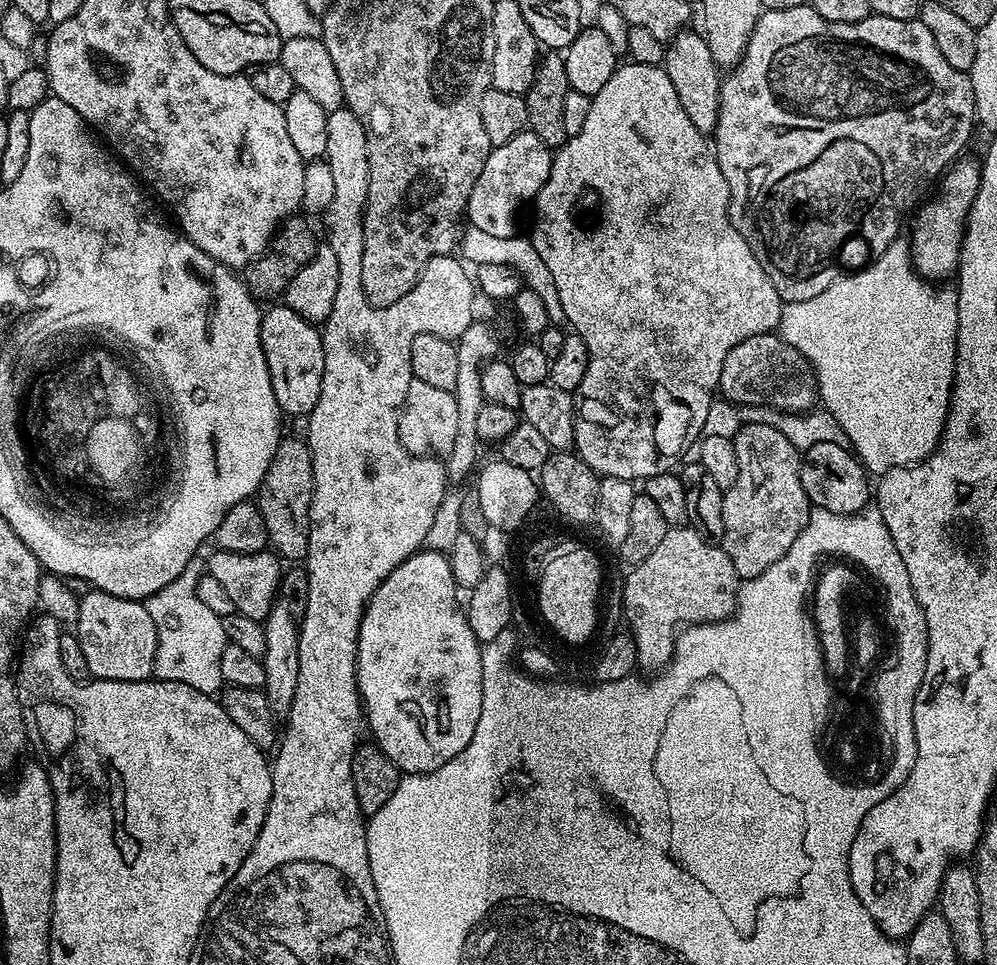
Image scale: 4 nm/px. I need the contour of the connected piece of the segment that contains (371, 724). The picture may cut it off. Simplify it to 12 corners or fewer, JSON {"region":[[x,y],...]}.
{"region":[[447,555],[364,605],[356,685],[401,773],[462,754],[481,641]]}

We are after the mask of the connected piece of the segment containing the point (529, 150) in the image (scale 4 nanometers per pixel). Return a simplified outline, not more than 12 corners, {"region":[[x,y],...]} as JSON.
{"region":[[531,130],[495,145],[467,223],[517,235],[516,211],[550,178],[553,153]]}

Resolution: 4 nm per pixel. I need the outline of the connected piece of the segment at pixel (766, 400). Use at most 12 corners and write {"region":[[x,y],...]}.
{"region":[[774,332],[726,354],[735,406],[792,413],[818,400],[807,357]]}

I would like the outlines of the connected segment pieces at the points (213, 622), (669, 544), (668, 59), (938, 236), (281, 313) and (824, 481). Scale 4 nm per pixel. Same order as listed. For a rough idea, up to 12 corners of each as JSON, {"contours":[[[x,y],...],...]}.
{"contours":[[[188,569],[148,597],[152,676],[216,694],[229,643]],[[690,526],[624,580],[636,662],[667,668],[685,626],[727,620],[742,583]],[[699,31],[678,33],[662,66],[682,110],[715,133],[722,70]],[[957,159],[915,213],[912,265],[929,282],[960,267],[980,164]],[[276,302],[260,318],[270,386],[285,417],[322,394],[322,332]],[[851,447],[802,452],[812,508],[853,516],[870,504],[869,473]]]}

